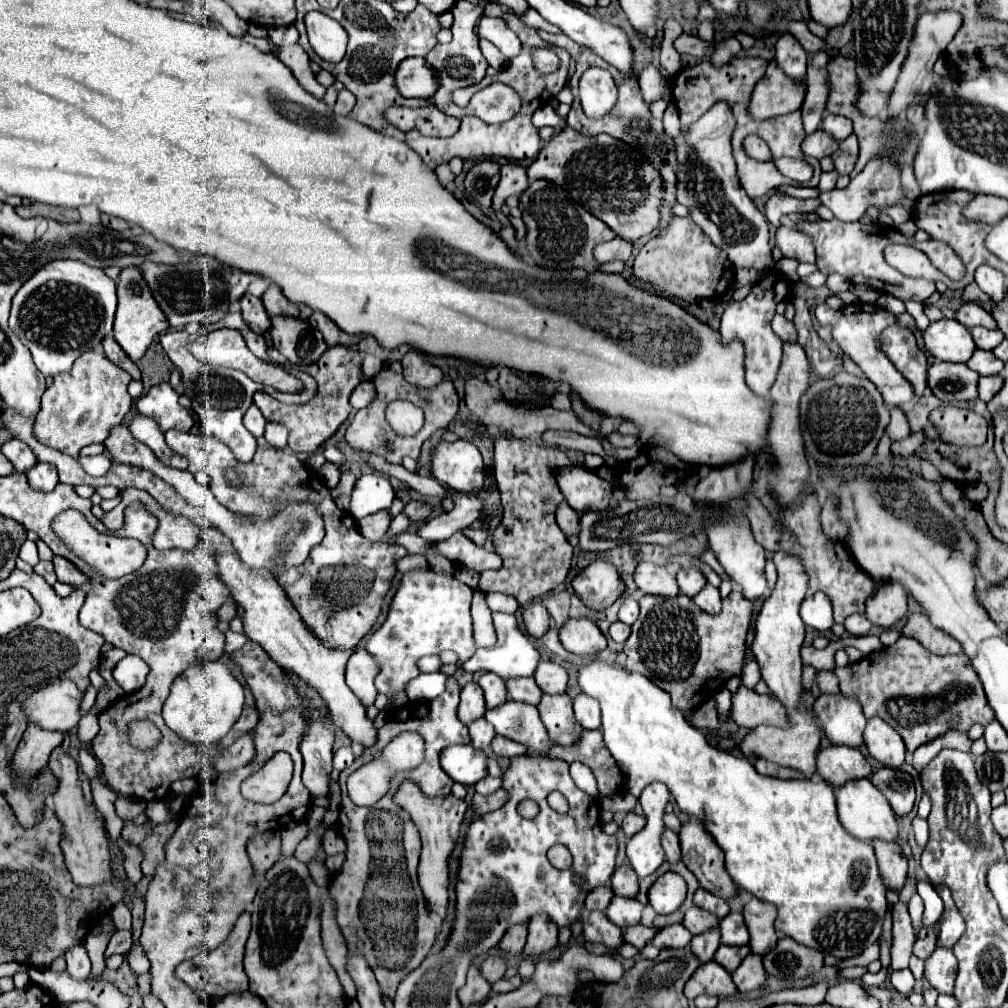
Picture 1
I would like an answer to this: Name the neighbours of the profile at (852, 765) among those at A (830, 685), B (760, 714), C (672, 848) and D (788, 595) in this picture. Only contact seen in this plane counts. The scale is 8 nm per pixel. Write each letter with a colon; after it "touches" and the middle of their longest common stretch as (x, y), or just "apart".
A: apart
B: apart
C: apart
D: touches (815, 760)

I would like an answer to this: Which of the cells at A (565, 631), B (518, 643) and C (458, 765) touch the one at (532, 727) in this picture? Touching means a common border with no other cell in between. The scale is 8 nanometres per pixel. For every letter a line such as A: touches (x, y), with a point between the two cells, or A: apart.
A: apart
B: apart
C: apart

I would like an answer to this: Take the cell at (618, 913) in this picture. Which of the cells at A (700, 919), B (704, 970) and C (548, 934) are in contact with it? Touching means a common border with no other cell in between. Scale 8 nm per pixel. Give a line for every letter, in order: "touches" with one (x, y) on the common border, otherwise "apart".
A: apart
B: apart
C: apart

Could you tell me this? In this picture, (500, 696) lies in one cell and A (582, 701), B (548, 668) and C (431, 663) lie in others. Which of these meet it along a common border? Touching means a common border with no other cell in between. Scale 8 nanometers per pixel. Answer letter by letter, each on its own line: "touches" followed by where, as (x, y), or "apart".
A: apart
B: apart
C: apart

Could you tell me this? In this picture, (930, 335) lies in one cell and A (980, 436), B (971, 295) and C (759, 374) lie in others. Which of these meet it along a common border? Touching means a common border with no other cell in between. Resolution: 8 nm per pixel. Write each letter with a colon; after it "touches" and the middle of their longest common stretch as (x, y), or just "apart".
A: apart
B: apart
C: apart

